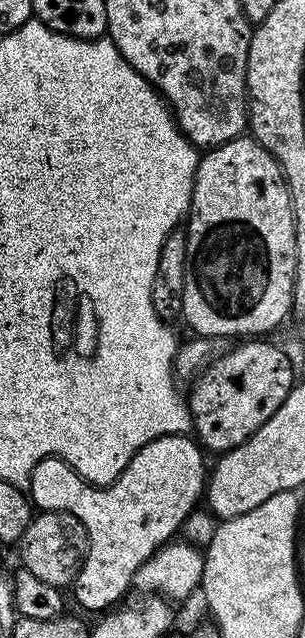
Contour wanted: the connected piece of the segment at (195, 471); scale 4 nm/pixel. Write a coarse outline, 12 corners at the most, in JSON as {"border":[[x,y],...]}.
{"border":[[153,439],[106,487],[60,457],[39,511],[81,519],[81,608],[107,611],[205,493],[204,450]]}

